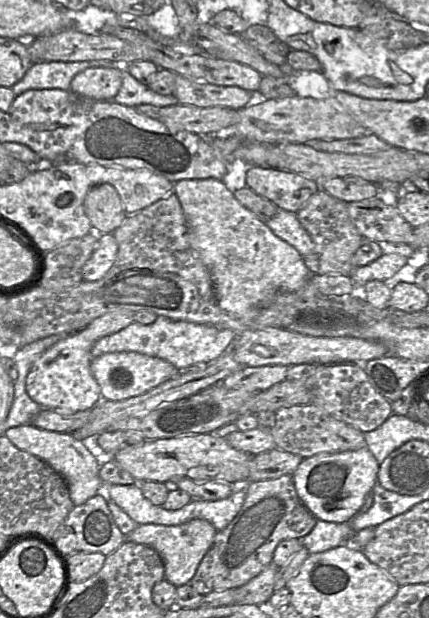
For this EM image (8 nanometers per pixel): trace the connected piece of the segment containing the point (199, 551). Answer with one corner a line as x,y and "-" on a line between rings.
193,519
174,526
139,525
130,534
126,535
126,540
156,550
164,563
165,579
175,587
179,587
190,583
199,564
212,546
216,533
217,530
210,522
203,519

